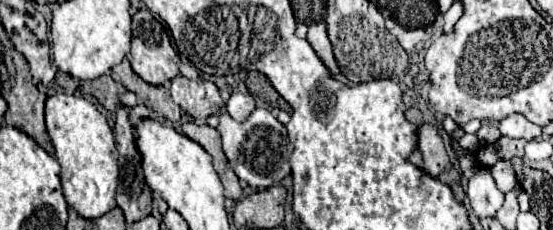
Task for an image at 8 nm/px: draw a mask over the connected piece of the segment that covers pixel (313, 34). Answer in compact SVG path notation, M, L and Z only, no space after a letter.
M317 22L317 24L311 24L311 26L309 26L307 42L309 42L311 48L315 50L315 54L321 58L321 62L327 66L327 70L331 72L331 76L337 78L337 80L343 80L341 74L339 74L339 66L337 66L337 62L335 62L335 56L333 56L333 50L331 50L331 42L329 42L329 38L327 38L325 22Z

